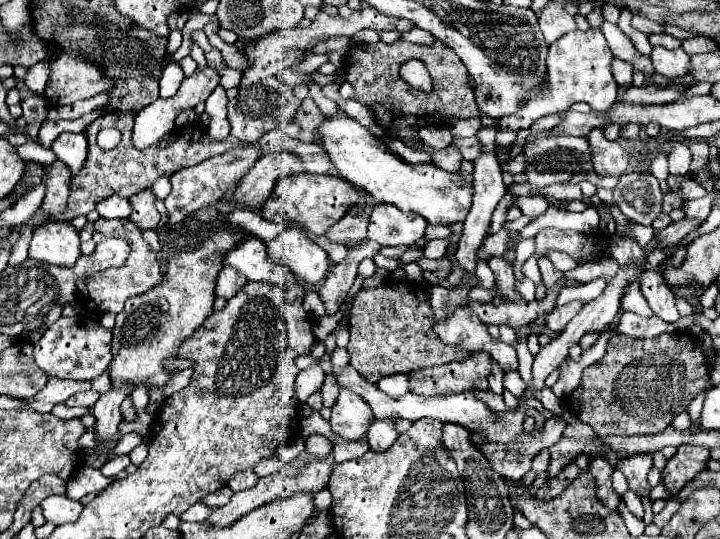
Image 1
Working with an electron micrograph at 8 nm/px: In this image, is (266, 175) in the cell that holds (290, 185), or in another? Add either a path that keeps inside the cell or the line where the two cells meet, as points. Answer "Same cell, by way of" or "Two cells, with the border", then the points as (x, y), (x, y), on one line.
Two cells, with the border (251, 209), (259, 208), (268, 199), (278, 180), (281, 180), (284, 176), (305, 173)

